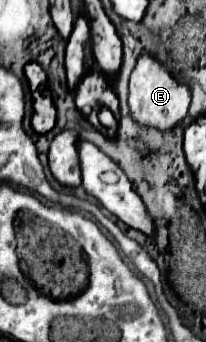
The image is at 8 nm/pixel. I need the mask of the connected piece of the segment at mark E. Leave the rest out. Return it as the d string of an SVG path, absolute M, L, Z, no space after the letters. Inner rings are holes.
M140 54L138 62L130 76L130 114L138 124L144 126L156 126L160 130L170 130L180 124L180 120L186 116L190 106L190 88L188 84L178 82L158 60L156 56Z

